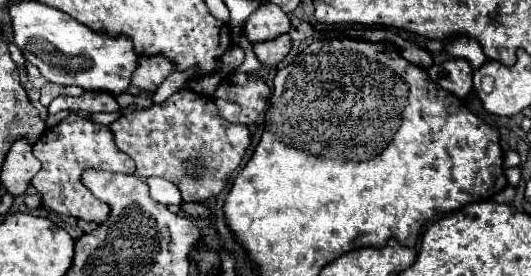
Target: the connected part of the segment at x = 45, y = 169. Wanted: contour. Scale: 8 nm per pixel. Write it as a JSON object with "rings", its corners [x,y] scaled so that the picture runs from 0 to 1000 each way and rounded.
{"rings":[[[130,413],[115,449],[92,464],[66,522],[62,558],[77,580],[73,630],[58,652],[62,681],[77,710],[77,739],[92,754],[96,768],[153,790],[164,804],[194,812],[205,783],[205,739],[194,739],[179,710],[171,710],[171,688],[153,667],[153,630],[164,609],[179,616],[205,616],[205,623],[235,623],[250,630],[254,594],[239,558],[228,558],[213,514],[213,486],[202,457],[179,449],[164,435],[153,413]]]}

